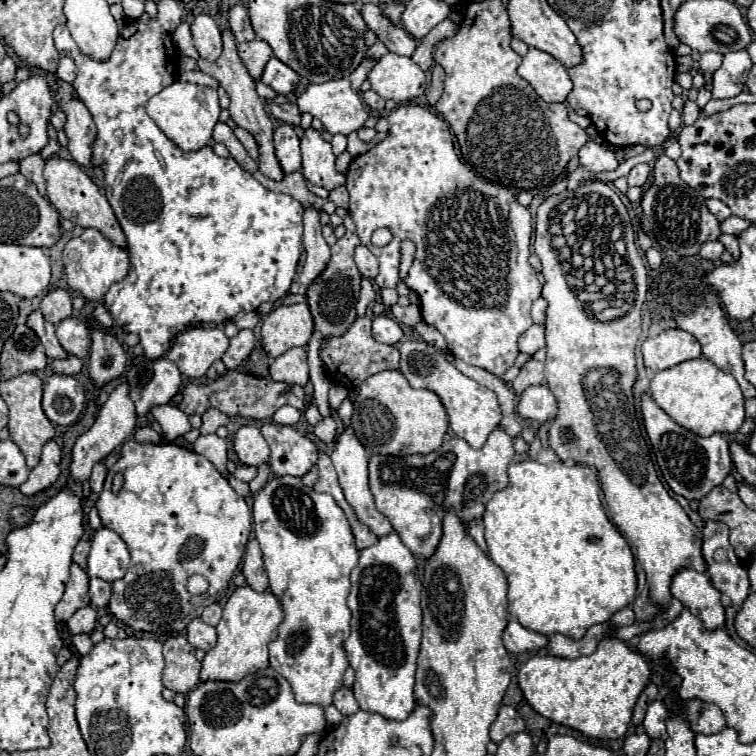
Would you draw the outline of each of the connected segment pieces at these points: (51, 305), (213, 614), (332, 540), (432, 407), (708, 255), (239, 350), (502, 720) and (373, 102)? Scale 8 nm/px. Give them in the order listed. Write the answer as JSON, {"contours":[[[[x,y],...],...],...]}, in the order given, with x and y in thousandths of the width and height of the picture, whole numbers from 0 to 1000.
{"contours":[[[[69,382],[56,393],[53,411],[61,425],[77,430],[82,422],[95,417],[95,393],[87,382]]],[[[280,798],[280,800],[275,800],[275,803],[270,806],[270,811],[267,811],[265,819],[267,819],[270,824],[275,824],[275,827],[288,827],[291,816],[294,816],[294,803],[291,803],[288,798]]],[[[386,628],[362,631],[336,652],[333,687],[339,713],[349,734],[357,782],[368,790],[376,808],[368,843],[357,851],[357,882],[384,903],[394,930],[418,930],[423,935],[434,935],[442,914],[452,906],[452,893],[460,882],[460,869],[455,861],[455,848],[463,840],[463,806],[458,800],[463,784],[460,763],[474,745],[474,729],[468,724],[463,692],[439,655],[418,652],[415,647],[402,644],[397,631]]],[[[503,491],[487,499],[474,515],[466,567],[487,599],[566,602],[582,594],[593,570],[593,549],[577,520],[542,512],[529,491]]],[[[934,319],[926,327],[926,340],[944,345],[954,340],[958,329],[958,325],[951,319]]],[[[317,435],[312,446],[304,448],[304,459],[302,464],[294,470],[294,478],[299,483],[299,488],[315,488],[331,470],[331,464],[336,462],[336,440],[333,435]]],[[[664,933],[661,940],[659,940],[656,954],[648,962],[648,978],[653,983],[661,983],[667,975],[688,970],[688,967],[693,967],[693,954],[683,943],[683,938],[672,935],[672,933]]],[[[484,120],[484,123],[479,123],[479,128],[481,128],[481,134],[484,134],[484,139],[487,139],[489,144],[495,144],[495,147],[505,147],[505,144],[508,144],[508,131],[505,131],[500,123]]]]}

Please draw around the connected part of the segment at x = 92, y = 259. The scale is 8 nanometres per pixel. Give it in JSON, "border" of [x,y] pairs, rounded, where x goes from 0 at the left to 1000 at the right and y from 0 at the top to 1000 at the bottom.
{"border":[[[111,303],[111,308],[101,316],[93,316],[90,324],[85,327],[85,358],[90,366],[93,382],[106,388],[111,396],[119,398],[135,398],[143,380],[148,374],[156,374],[167,366],[172,348],[169,348],[169,335],[164,329],[151,327],[132,306],[127,303]]]}

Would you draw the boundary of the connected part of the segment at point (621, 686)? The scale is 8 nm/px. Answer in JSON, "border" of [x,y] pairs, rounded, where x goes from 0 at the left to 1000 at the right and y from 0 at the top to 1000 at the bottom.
{"border":[[[799,845],[783,866],[746,872],[735,866],[701,869],[685,888],[685,906],[701,935],[717,948],[757,962],[783,978],[825,975],[844,919],[860,898],[854,872],[825,848]]]}

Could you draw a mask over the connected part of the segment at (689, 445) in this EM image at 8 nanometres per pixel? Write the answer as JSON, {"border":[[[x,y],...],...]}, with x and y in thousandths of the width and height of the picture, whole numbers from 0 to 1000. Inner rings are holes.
{"border":[[[852,520],[849,522],[849,554],[852,554],[852,567],[857,573],[857,581],[862,586],[862,597],[868,602],[868,612],[873,618],[873,626],[878,636],[886,642],[886,647],[894,655],[913,660],[929,660],[939,647],[947,642],[955,642],[958,631],[968,620],[966,599],[963,599],[963,583],[958,575],[944,573],[939,578],[926,578],[918,575],[915,570],[905,567],[894,557],[889,557],[868,533],[865,528]]]}

